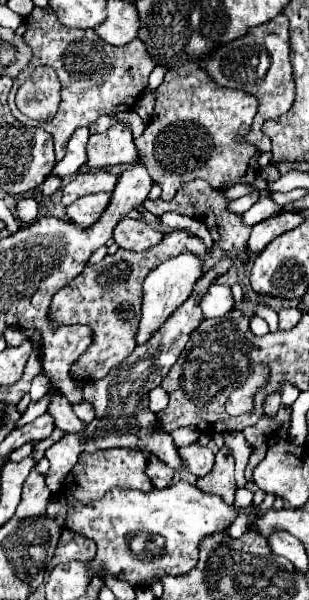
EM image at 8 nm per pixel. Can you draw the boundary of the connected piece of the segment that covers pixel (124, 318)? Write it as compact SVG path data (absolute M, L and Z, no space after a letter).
M175 230L165 234L161 244L143 250L143 252L129 252L129 250L117 250L115 254L107 254L99 264L85 264L83 272L73 278L65 288L61 288L51 304L47 318L63 324L87 324L93 328L93 344L89 346L89 352L79 358L79 362L73 364L71 376L83 378L81 382L101 380L107 376L107 372L113 366L119 366L137 346L135 334L137 334L137 312L141 310L143 300L143 280L145 276L157 268L161 262L179 256L181 252L193 252L199 258L205 258L205 244L183 230Z

